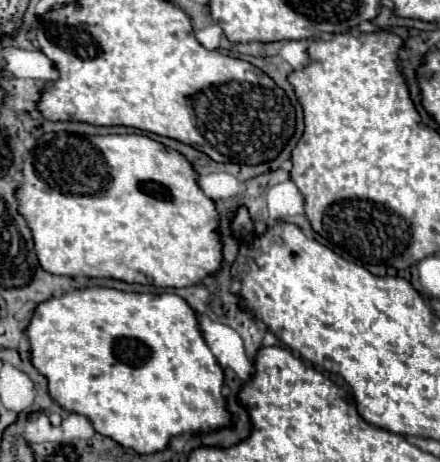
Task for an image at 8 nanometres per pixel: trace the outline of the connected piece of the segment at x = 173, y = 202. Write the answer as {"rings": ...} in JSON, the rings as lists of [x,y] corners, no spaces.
{"rings":[[[51,132],[43,134],[37,140],[37,146],[33,148],[31,156],[25,160],[25,182],[17,190],[19,198],[19,212],[27,220],[33,240],[37,258],[43,270],[59,276],[87,276],[87,278],[113,278],[127,284],[151,284],[157,288],[185,288],[185,286],[197,286],[203,282],[203,278],[215,274],[221,268],[223,262],[223,240],[217,232],[221,226],[219,212],[215,202],[205,196],[205,192],[199,188],[199,174],[193,168],[193,164],[177,150],[167,148],[147,136],[141,134],[115,134],[115,136],[77,136],[69,132]]]}

